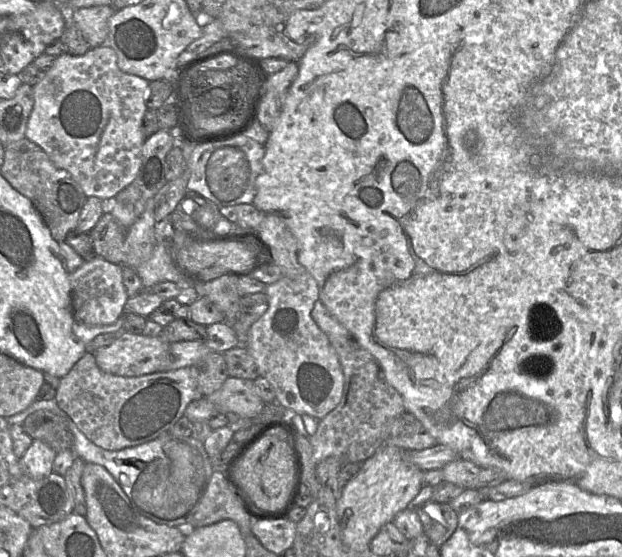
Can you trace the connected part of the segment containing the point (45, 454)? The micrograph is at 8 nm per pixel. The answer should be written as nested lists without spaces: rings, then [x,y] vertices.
[[[33,440],[31,446],[19,459],[23,473],[31,479],[42,479],[53,472],[56,452],[46,443]]]

